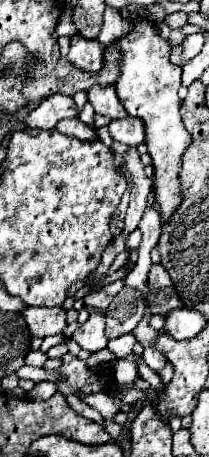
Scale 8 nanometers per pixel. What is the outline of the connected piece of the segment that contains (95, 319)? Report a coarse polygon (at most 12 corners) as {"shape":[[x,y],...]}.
{"shape":[[91,312],[71,336],[83,350],[107,346],[105,314]]}

